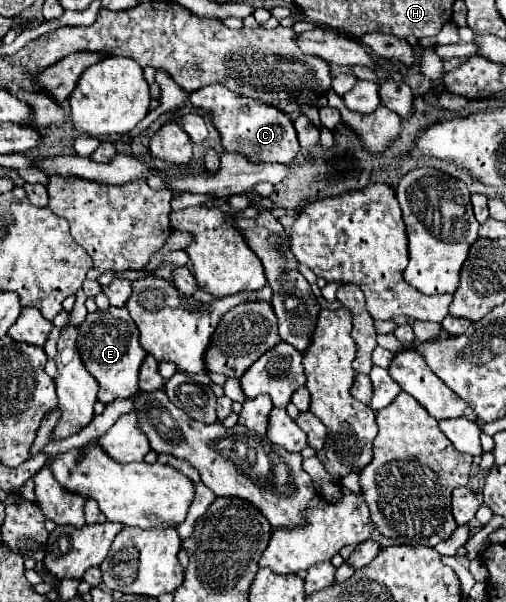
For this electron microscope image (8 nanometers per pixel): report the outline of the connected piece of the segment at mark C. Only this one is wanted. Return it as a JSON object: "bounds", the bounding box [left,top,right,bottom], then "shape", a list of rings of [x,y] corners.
{"bounds":[189,84,299,164],"shape":[[[211,84],[191,92],[189,102],[195,108],[201,108],[209,114],[213,126],[219,132],[223,152],[241,154],[249,162],[261,160],[261,162],[281,162],[281,164],[289,164],[299,152],[299,142],[295,140],[297,134],[291,118],[279,108],[275,108],[273,104],[237,96],[221,84]]]}

